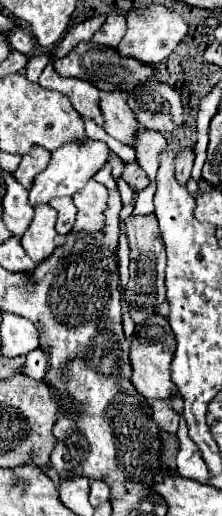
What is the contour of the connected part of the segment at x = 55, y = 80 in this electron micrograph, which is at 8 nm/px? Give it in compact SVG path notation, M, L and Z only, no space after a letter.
M49 62L39 78L39 84L43 88L51 88L51 90L59 90L61 94L65 94L71 102L71 106L81 114L91 118L97 126L103 126L103 116L99 114L99 90L95 86L91 86L85 80L79 78L63 78L59 74L55 74L53 70L53 62Z

